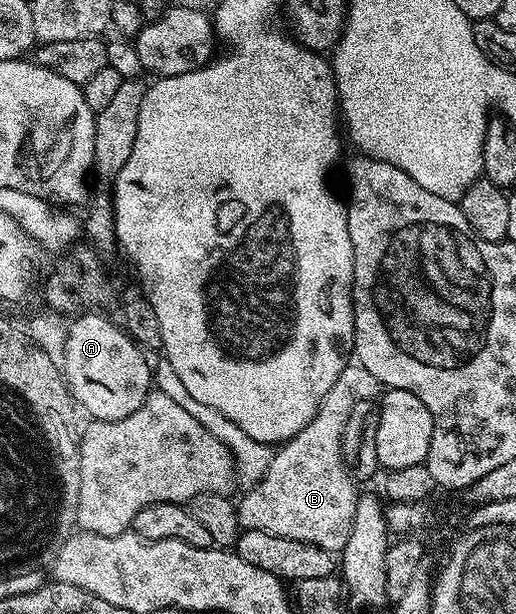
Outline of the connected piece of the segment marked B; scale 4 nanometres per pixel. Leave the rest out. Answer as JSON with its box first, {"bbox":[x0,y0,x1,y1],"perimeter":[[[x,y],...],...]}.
{"bbox":[236,363,381,555],"perimeter":[[[349,363],[334,387],[326,391],[314,419],[273,452],[266,475],[245,492],[248,494],[244,498],[239,498],[236,514],[241,530],[270,531],[270,535],[282,535],[282,539],[314,543],[314,547],[322,547],[333,555],[344,550],[350,527],[354,527],[358,485],[342,455],[342,435],[354,406],[379,398],[381,393],[378,379],[366,367]]]}

